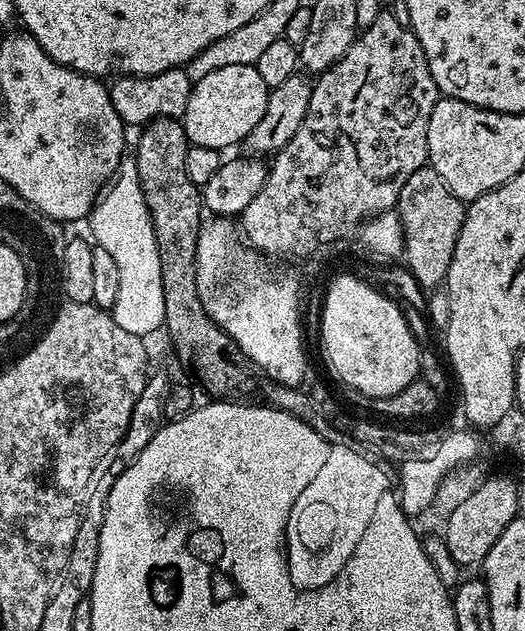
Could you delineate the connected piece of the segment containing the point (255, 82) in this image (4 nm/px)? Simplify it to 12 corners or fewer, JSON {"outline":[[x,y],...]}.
{"outline":[[254,64],[191,86],[188,141],[242,145],[265,114]]}

